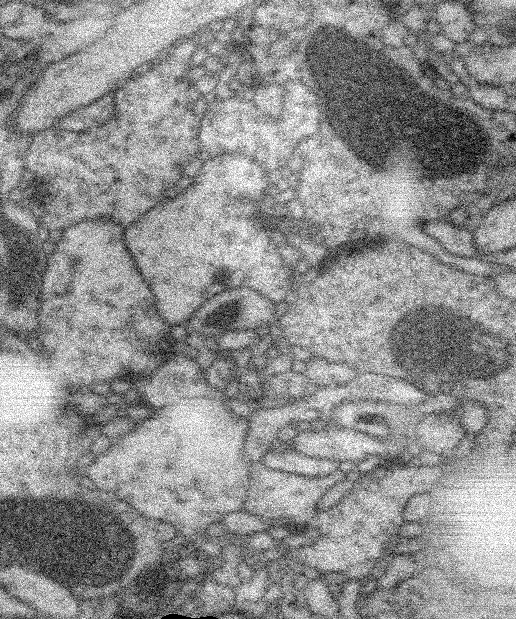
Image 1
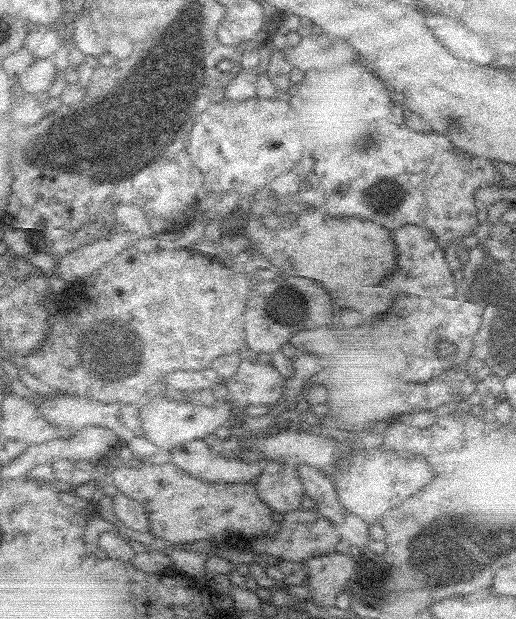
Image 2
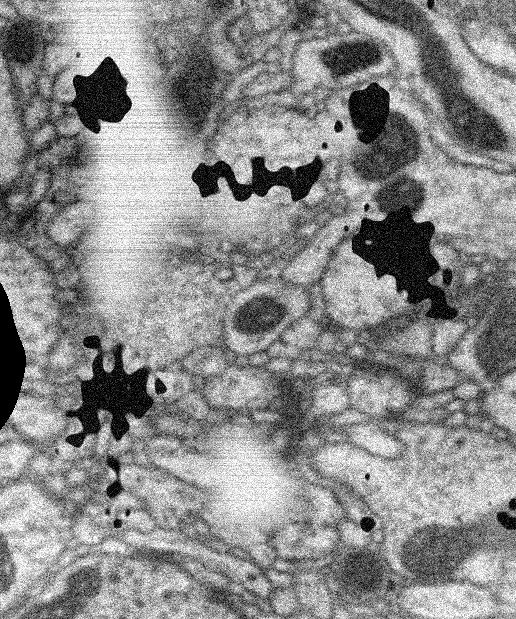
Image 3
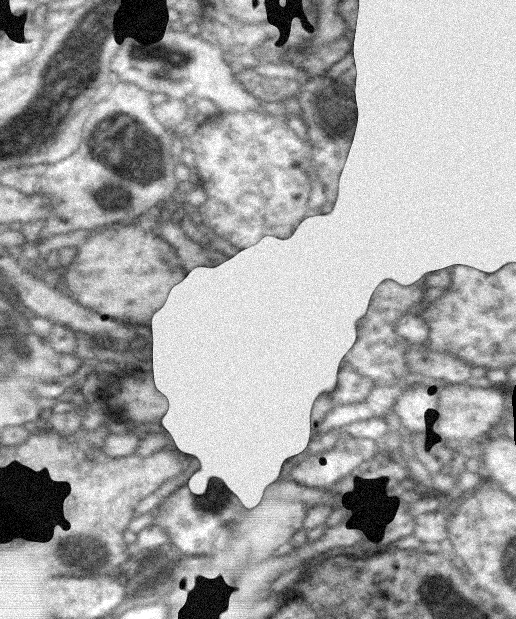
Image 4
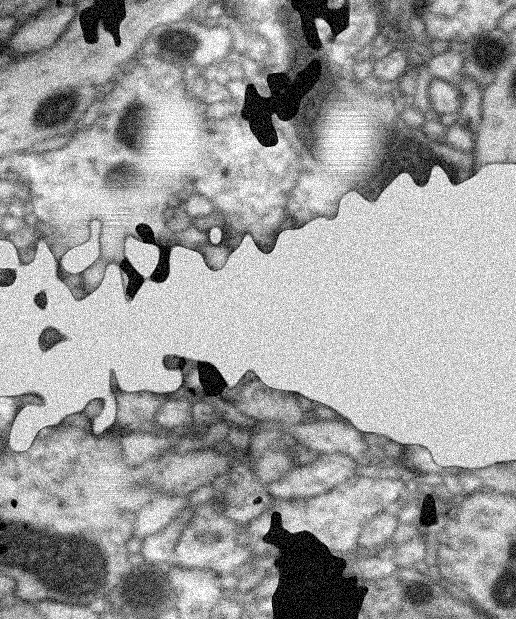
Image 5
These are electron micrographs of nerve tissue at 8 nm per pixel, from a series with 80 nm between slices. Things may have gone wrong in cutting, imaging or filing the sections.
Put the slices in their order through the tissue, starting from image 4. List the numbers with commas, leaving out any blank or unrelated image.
4, 3, 5, 2, 1

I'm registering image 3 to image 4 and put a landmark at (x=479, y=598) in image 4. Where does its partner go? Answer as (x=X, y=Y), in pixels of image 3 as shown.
(x=36, y=598)

